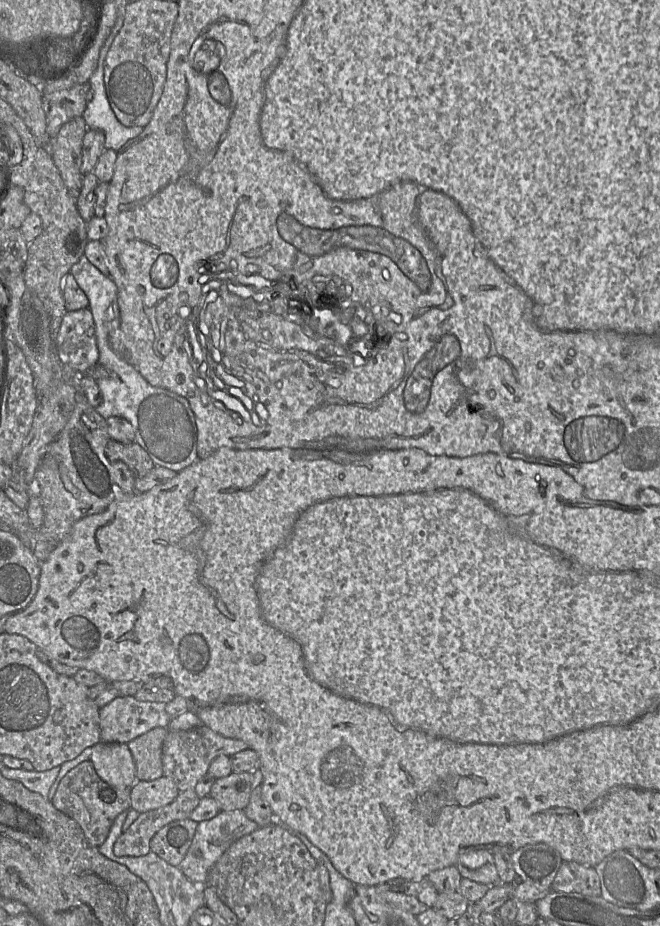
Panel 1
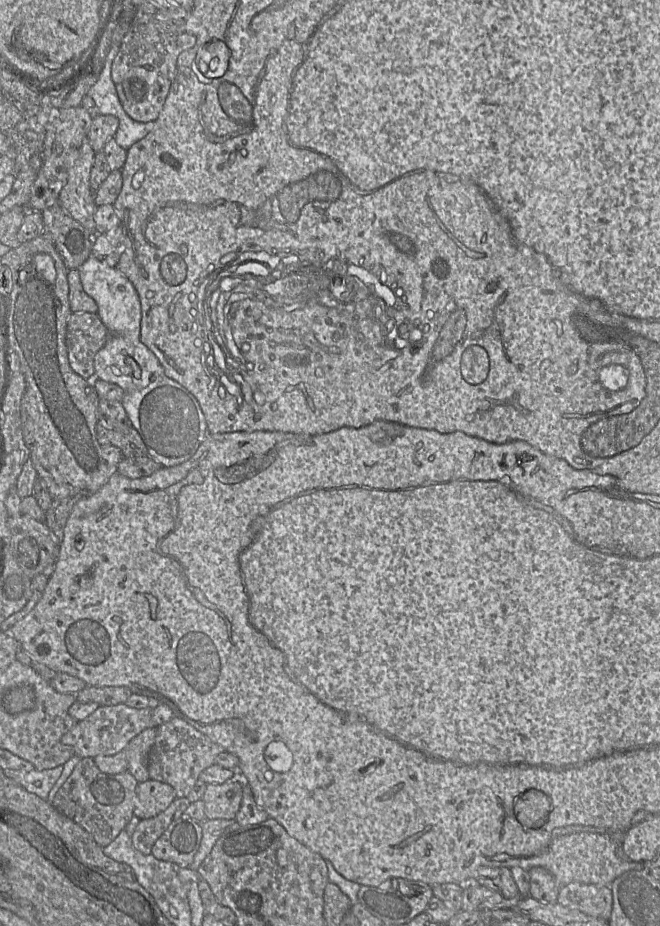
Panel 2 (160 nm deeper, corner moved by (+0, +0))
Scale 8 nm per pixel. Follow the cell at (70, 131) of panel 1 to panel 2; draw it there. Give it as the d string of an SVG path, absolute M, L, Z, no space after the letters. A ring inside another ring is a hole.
M85 140L58 199L60 206L92 233L96 233L94 214L98 207L95 203L95 193L90 188L90 173L95 155L96 152L89 141Z

